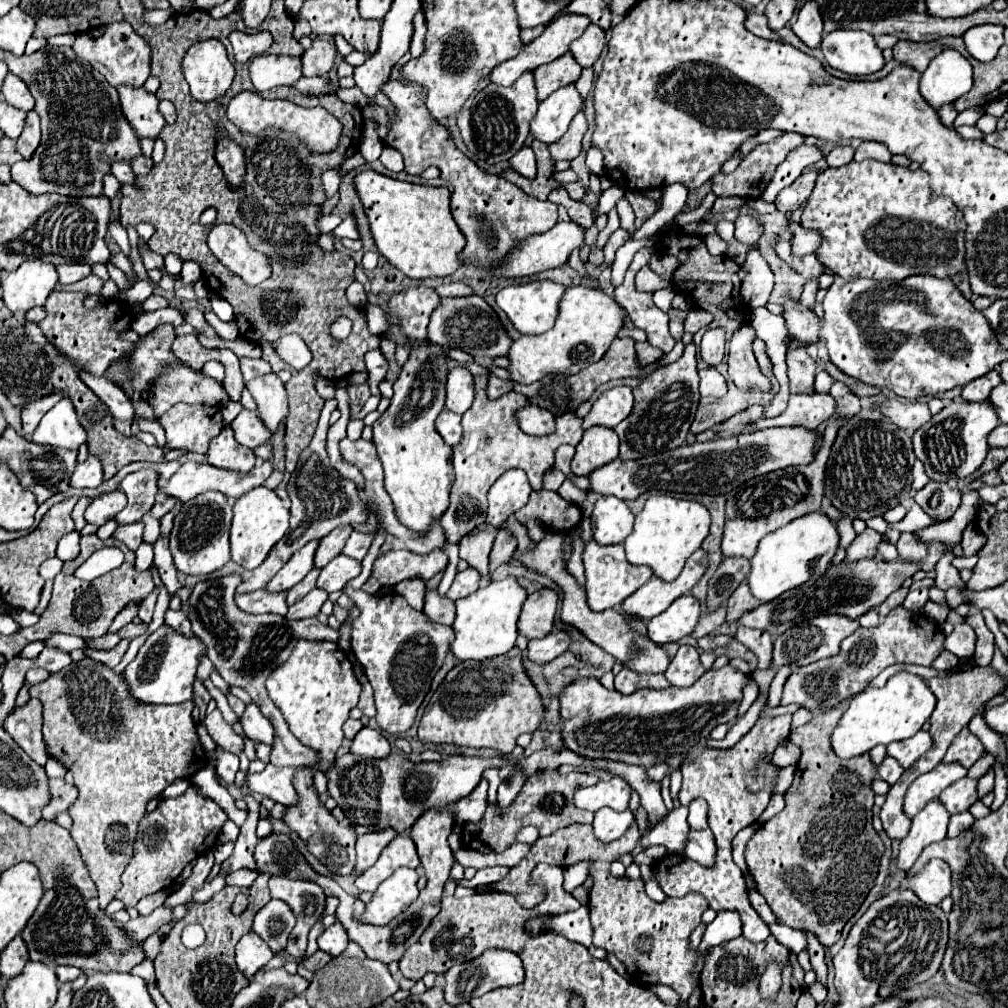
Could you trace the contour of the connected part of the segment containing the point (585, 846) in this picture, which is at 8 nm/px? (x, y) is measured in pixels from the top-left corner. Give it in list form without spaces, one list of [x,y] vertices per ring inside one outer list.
[[[572,824],[568,828],[562,828],[558,832],[554,832],[552,836],[546,838],[538,838],[534,842],[534,846],[530,848],[530,852],[526,854],[526,858],[516,864],[508,876],[500,882],[494,884],[494,888],[498,892],[508,892],[512,896],[516,896],[518,904],[522,908],[534,908],[536,904],[540,904],[546,896],[546,888],[544,886],[536,886],[530,884],[530,874],[536,868],[536,864],[544,862],[550,866],[558,866],[558,868],[570,868],[574,864],[578,864],[580,860],[590,862],[590,876],[592,876],[592,888],[590,888],[590,900],[588,900],[588,910],[590,910],[590,920],[592,920],[592,928],[594,928],[594,946],[604,948],[612,954],[616,954],[616,958],[626,966],[628,974],[636,980],[636,982],[650,982],[650,984],[666,984],[670,988],[674,988],[680,996],[682,1002],[688,1002],[688,996],[692,994],[692,990],[698,986],[698,978],[692,978],[690,970],[696,962],[696,952],[688,948],[688,936],[692,934],[692,930],[701,923],[702,912],[708,907],[708,901],[699,893],[690,892],[682,898],[666,898],[664,902],[654,902],[652,898],[648,898],[648,894],[644,892],[644,882],[642,880],[630,880],[630,878],[614,878],[610,874],[610,864],[614,860],[618,860],[624,854],[630,854],[636,846],[638,846],[640,834],[638,834],[638,826],[632,824],[628,828],[628,832],[624,836],[620,836],[620,840],[614,840],[612,844],[600,844],[600,840],[594,838],[593,828],[590,826],[582,826],[582,824]]]

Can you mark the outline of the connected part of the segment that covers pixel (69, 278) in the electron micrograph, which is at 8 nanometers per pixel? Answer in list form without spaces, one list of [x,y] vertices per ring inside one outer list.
[[[58,264],[56,272],[58,272],[60,284],[72,284],[74,280],[86,278],[90,274],[90,266],[88,264]]]

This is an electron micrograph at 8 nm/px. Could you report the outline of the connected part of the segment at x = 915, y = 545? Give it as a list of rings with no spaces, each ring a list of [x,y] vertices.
[[[914,532],[900,534],[900,540],[896,542],[896,548],[898,548],[898,554],[902,558],[908,558],[908,560],[922,560],[924,552],[926,552],[926,544]]]

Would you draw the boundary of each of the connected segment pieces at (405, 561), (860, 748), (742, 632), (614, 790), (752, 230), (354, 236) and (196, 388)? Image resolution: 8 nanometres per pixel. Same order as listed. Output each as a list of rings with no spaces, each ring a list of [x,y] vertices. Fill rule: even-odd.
[[[390,550],[376,558],[372,566],[370,578],[364,582],[362,590],[368,594],[376,594],[384,586],[396,586],[408,578],[420,578],[428,582],[434,574],[444,570],[448,564],[448,556],[442,550],[430,554],[414,554],[408,550]]]
[[[898,672],[882,688],[868,686],[864,692],[852,698],[848,710],[832,732],[832,750],[838,758],[854,758],[870,752],[878,744],[890,744],[914,736],[922,724],[930,718],[936,698],[932,696],[924,678]]]
[[[746,626],[738,628],[736,640],[742,642],[748,650],[752,650],[758,658],[758,666],[760,668],[768,668],[772,666],[772,636],[768,632],[762,630],[750,630]]]
[[[614,776],[612,780],[608,782],[596,782],[594,786],[588,786],[588,788],[580,788],[576,790],[574,794],[574,804],[576,808],[580,810],[590,810],[590,812],[596,812],[604,806],[616,810],[616,812],[622,812],[628,808],[628,800],[630,800],[630,786],[624,778],[620,776]]]
[[[738,214],[734,224],[736,224],[736,238],[740,242],[744,242],[744,244],[758,244],[758,240],[760,240],[760,236],[764,232],[760,222],[756,222],[748,214]]]
[[[352,214],[344,216],[344,220],[340,222],[340,226],[333,230],[332,234],[336,238],[350,238],[350,240],[358,240],[360,238],[360,232],[356,228],[356,220]]]
[[[183,365],[164,370],[152,386],[154,388],[150,390],[148,402],[154,409],[156,420],[179,402],[224,406],[229,401],[222,383],[203,377]],[[214,393],[215,397],[208,397]]]

